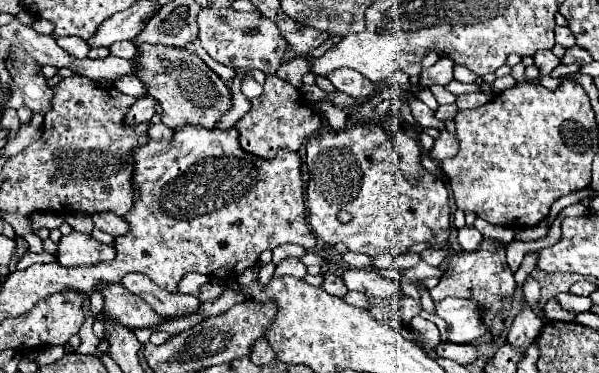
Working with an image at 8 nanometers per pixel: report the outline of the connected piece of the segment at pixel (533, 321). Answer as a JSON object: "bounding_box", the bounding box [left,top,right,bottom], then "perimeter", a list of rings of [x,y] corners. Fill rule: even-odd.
{"bounding_box":[507,304,541,352],"perimeter":[[[523,304],[523,310],[515,316],[509,334],[507,334],[507,342],[521,348],[523,352],[527,350],[527,346],[539,336],[541,332],[541,318],[531,310],[529,304]]]}

